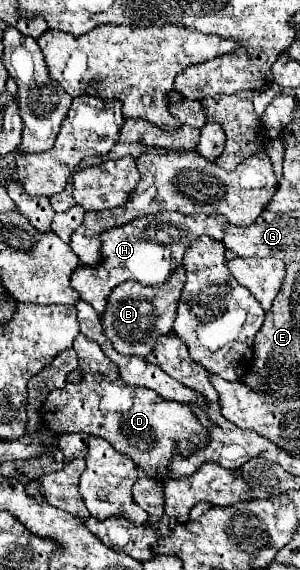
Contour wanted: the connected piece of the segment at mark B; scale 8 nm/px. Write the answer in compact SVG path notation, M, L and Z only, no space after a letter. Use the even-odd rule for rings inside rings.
M177 267L177 271L173 271L169 281L159 287L145 287L145 285L139 285L137 281L125 281L125 283L117 285L113 289L113 293L109 295L107 311L101 317L105 335L111 339L113 347L121 355L147 357L149 351L153 349L155 339L173 331L177 301L179 301L183 285L185 285L183 267Z

